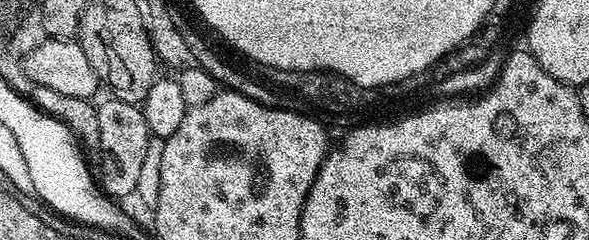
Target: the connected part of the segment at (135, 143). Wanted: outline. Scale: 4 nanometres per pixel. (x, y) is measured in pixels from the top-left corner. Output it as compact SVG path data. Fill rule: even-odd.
M111 96L111 99L108 100L108 102L99 102L97 106L97 128L99 129L99 144L97 147L98 153L103 153L103 182L101 178L101 186L104 191L112 199L120 200L119 198L123 198L126 196L126 194L129 194L129 196L135 194L135 185L137 184L137 179L141 176L141 164L145 164L145 152L149 148L149 144L152 140L152 133L151 129L147 127L147 121L145 120L145 116L143 115L142 109L136 103L133 102L124 102L122 98L118 96Z

